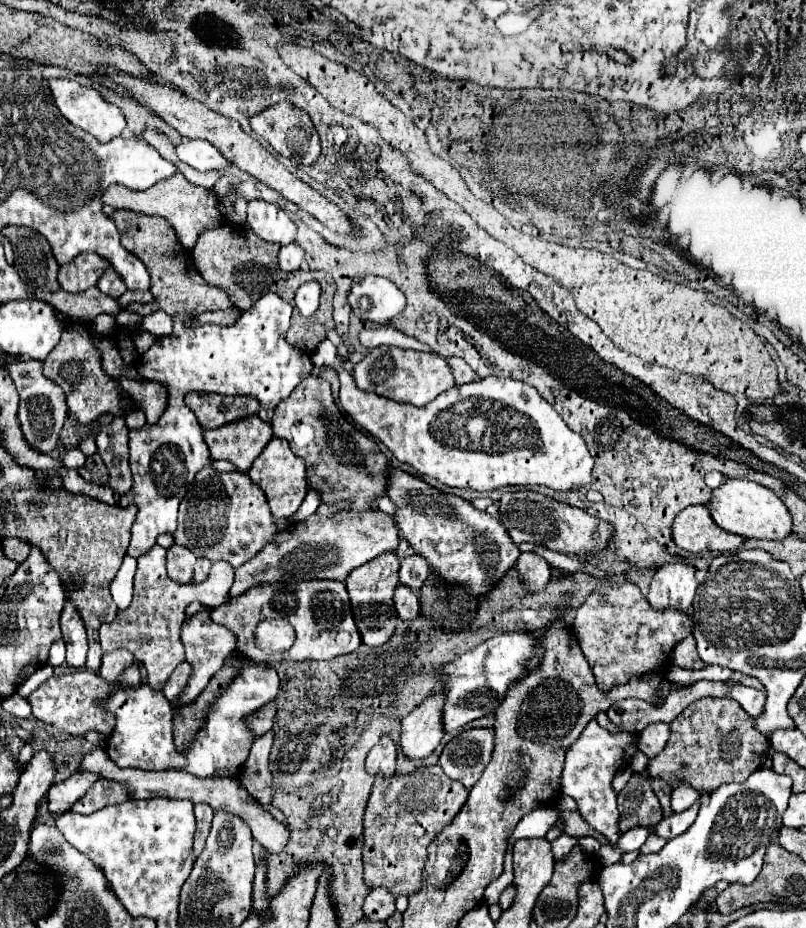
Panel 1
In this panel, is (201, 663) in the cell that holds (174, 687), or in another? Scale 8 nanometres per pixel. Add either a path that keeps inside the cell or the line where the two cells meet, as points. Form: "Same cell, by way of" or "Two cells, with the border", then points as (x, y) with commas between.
Two cells, with the border (177, 703), (193, 673), (192, 665), (185, 660)

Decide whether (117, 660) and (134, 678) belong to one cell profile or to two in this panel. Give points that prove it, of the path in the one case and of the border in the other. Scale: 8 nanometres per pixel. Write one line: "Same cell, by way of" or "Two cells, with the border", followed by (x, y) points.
Two cells, with the border (116, 683), (117, 678), (135, 662)

